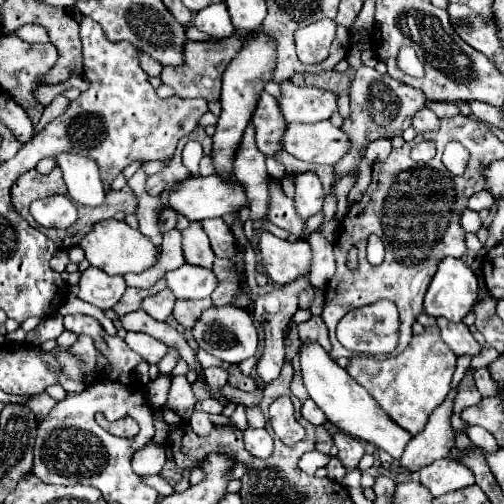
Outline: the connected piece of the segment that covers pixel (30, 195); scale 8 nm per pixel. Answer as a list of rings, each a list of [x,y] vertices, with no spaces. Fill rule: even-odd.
[[[57,166],[47,176],[39,174],[37,170],[21,174],[11,186],[11,204],[27,222],[31,222],[33,218],[29,214],[29,204],[41,196],[51,196],[51,194],[67,194],[61,170]]]

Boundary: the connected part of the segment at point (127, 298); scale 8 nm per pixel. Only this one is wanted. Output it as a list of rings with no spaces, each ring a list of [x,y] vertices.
[[[159,280],[153,288],[149,290],[137,290],[137,288],[127,288],[125,294],[121,296],[121,300],[117,302],[117,306],[113,308],[117,312],[117,316],[123,316],[123,314],[129,314],[137,308],[141,308],[141,302],[147,298],[147,296],[155,296],[157,292],[161,292],[161,286],[163,286],[163,280]]]

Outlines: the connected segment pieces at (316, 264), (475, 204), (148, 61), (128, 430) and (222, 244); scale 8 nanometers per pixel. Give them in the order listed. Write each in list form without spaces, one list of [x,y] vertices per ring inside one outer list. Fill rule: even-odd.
[[[317,230],[307,240],[311,244],[313,260],[311,260],[311,286],[323,288],[329,278],[335,274],[335,260],[333,260],[333,244],[325,240],[325,236]]]
[[[481,190],[469,198],[469,208],[491,208],[493,206],[493,194],[489,190]]]
[[[137,50],[137,56],[139,56],[139,60],[141,60],[141,68],[143,68],[149,76],[159,76],[161,64],[159,64],[155,58],[149,58],[143,50]]]
[[[97,414],[97,424],[99,424],[101,428],[109,430],[111,434],[123,438],[133,438],[139,432],[139,425],[130,417],[110,422],[109,420],[105,420],[105,416]]]
[[[221,218],[201,220],[201,226],[203,226],[205,234],[209,236],[209,242],[211,242],[215,256],[231,258],[235,254],[235,238],[233,238],[229,226]]]

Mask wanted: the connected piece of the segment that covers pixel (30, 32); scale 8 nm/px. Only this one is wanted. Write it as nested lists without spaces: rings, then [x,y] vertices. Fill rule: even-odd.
[[[21,26],[17,30],[17,34],[21,38],[25,38],[27,42],[33,42],[33,44],[39,44],[39,42],[49,42],[49,36],[45,34],[45,30],[41,26]]]

